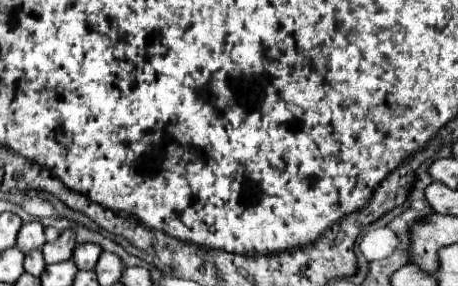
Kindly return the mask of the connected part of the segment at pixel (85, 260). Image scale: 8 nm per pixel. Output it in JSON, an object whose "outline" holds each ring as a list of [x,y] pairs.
{"outline":[[[81,243],[73,251],[73,261],[79,269],[95,269],[95,263],[101,255],[101,245],[97,243]]]}

